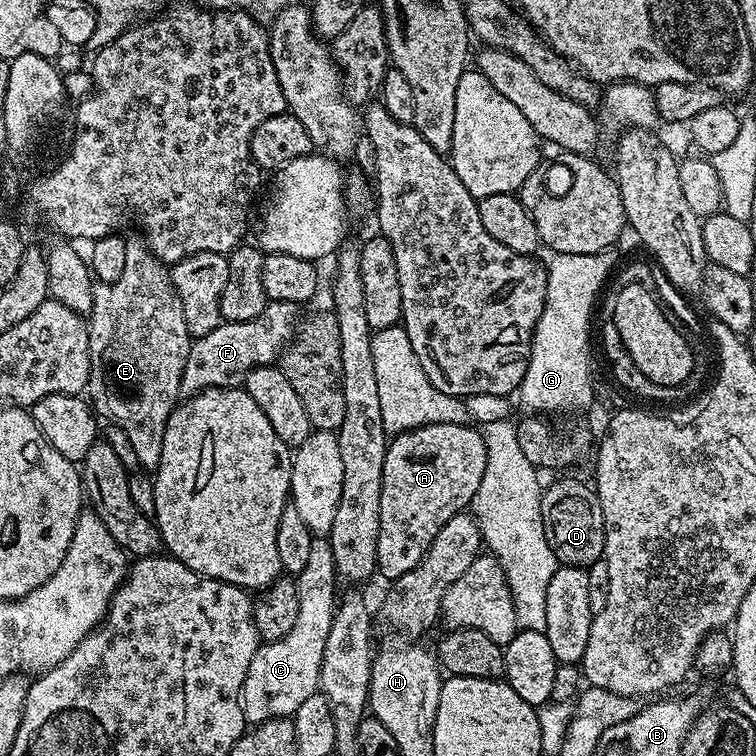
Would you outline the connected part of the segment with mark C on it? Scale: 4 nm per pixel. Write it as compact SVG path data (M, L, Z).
M317 539L310 550L306 567L296 580L298 618L294 621L294 630L290 630L286 638L261 643L250 662L250 670L246 670L244 689L240 691L240 704L249 725L295 717L298 706L302 706L306 698L317 695L323 650L326 649L326 638L330 635L338 603L336 583L338 577L329 541Z

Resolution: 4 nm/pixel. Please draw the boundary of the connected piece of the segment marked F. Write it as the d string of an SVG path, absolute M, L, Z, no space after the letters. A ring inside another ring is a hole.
M271 301L258 314L258 318L250 318L246 322L221 322L210 334L197 336L189 343L186 366L182 370L181 397L196 396L199 392L205 392L208 388L238 388L243 385L248 374L256 368L267 368L279 361L283 351L288 347L297 327L297 305L290 302Z

